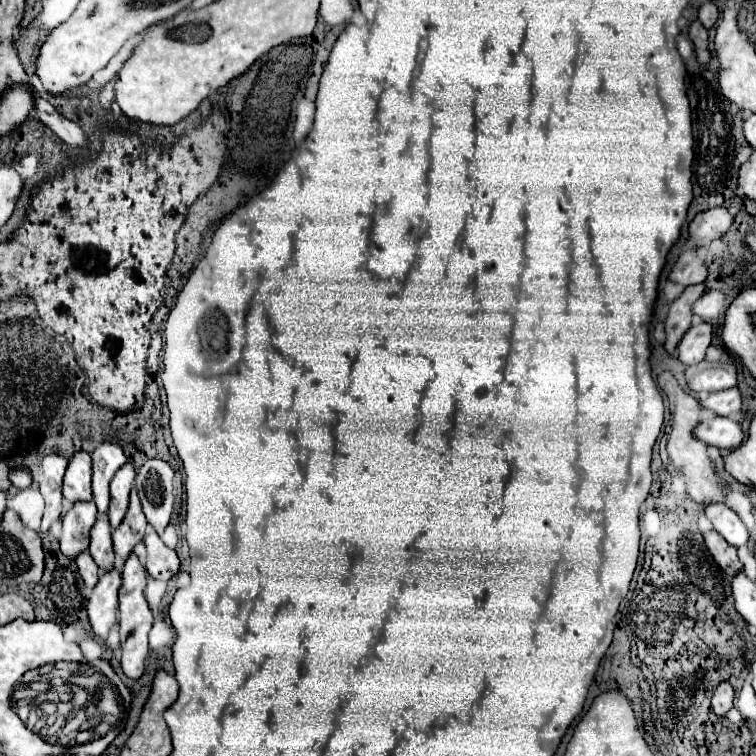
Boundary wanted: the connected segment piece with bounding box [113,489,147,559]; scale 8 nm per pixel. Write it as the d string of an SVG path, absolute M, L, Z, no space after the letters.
M133 489L127 515L123 523L113 531L113 549L119 559L127 559L133 553L135 545L143 541L145 527L147 527L147 521L145 521L145 515L141 513L141 501L137 497L137 491Z

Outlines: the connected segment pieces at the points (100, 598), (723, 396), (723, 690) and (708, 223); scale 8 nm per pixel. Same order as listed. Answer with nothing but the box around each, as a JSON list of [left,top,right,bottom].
[[87,569,121,639],[701,389,741,417],[711,683,733,717],[689,207,733,249]]

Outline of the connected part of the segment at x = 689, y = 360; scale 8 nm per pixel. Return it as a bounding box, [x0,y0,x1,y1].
[677,323,713,367]

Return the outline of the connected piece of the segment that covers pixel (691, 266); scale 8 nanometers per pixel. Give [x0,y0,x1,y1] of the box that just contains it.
[669,249,707,287]

